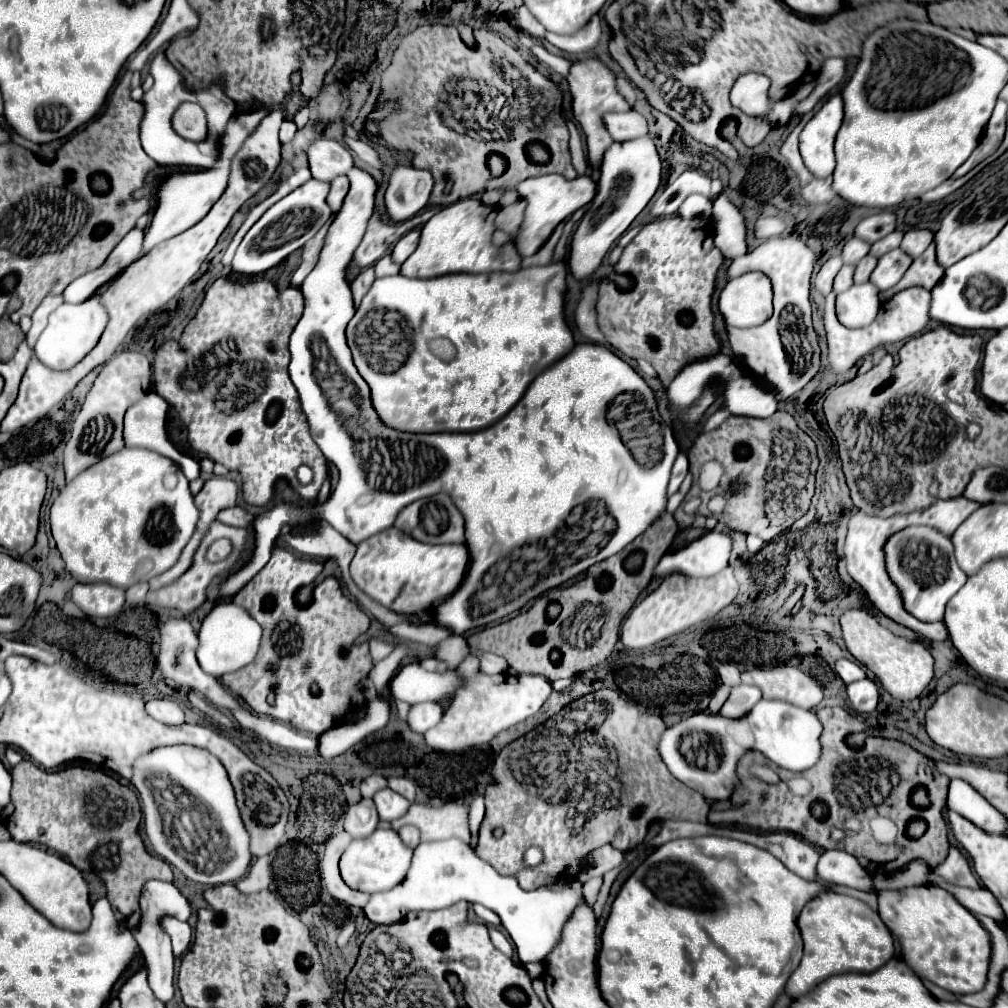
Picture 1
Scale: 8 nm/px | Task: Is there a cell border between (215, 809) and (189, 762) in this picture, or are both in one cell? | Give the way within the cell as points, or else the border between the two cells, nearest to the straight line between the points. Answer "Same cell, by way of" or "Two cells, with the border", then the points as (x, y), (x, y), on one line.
Same cell, by way of (202, 786)

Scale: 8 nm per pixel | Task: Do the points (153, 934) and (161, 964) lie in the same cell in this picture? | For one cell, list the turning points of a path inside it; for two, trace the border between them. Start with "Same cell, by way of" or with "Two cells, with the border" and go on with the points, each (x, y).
Same cell, by way of (158, 962)

